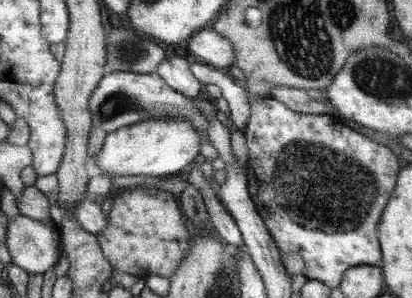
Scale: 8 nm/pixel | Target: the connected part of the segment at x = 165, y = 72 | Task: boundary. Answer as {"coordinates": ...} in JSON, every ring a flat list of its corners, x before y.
{"coordinates":[[168,57,156,68,156,73,174,91,187,98,203,96,205,85,200,83,190,71,190,64,185,57]]}

